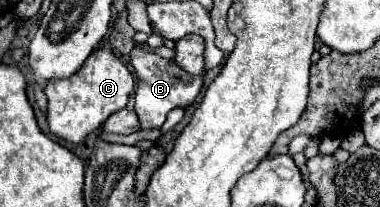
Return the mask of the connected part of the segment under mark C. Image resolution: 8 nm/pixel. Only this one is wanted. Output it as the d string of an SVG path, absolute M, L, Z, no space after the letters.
M105 48L93 50L93 54L85 60L81 70L71 78L53 78L45 86L45 94L49 100L47 106L47 122L53 134L67 142L83 142L87 134L101 128L101 124L117 110L125 108L129 102L129 94L135 88L135 80L127 66Z

